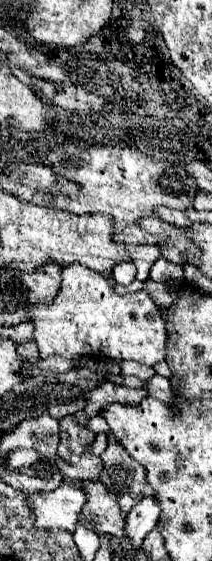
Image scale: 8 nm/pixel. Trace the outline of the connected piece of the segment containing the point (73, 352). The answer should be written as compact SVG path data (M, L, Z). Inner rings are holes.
M71 263L61 269L61 287L51 305L33 305L29 309L29 323L33 323L33 341L37 343L39 357L53 355L79 359L133 359L145 365L155 365L165 359L165 321L159 307L145 291L117 295L109 281L81 263Z

